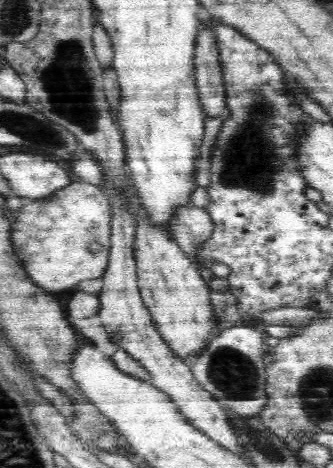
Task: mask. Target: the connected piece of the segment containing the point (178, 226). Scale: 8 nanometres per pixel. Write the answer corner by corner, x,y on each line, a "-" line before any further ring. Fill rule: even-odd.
186,205
178,209
178,215
172,219
172,237
182,251
195,261
199,243
206,241
214,229
213,219
204,209
194,205

